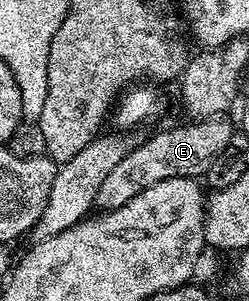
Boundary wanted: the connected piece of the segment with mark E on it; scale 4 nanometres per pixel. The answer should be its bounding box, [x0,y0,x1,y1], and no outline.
[95,118,232,211]

